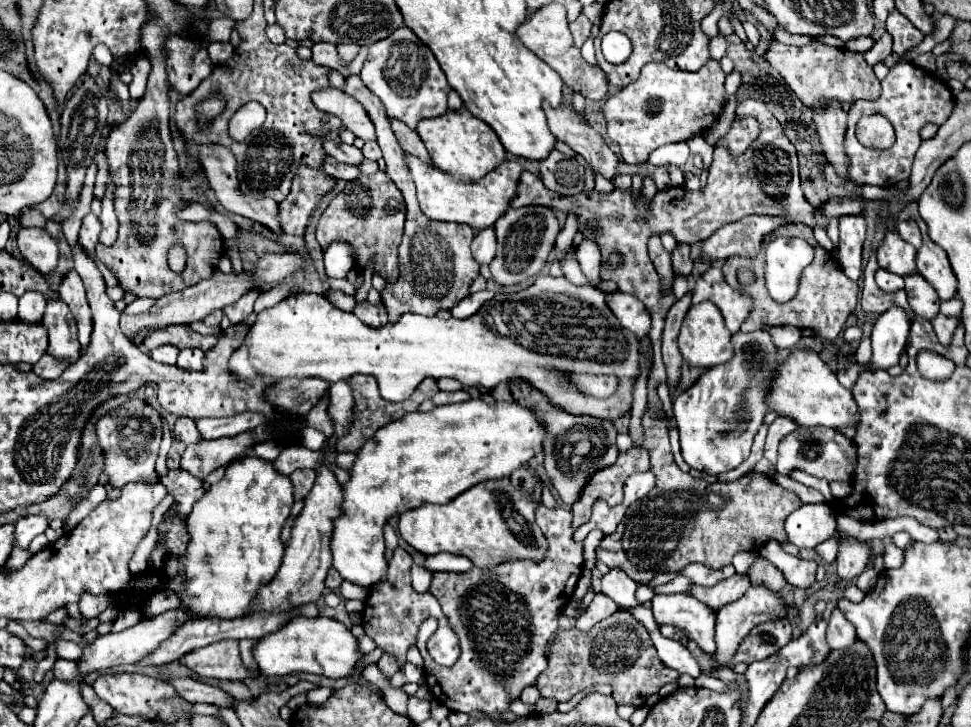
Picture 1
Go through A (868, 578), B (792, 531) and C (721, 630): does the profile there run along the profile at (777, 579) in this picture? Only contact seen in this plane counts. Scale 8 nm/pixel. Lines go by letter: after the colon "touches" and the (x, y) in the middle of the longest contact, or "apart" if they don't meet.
A: apart
B: apart
C: touches (766, 585)

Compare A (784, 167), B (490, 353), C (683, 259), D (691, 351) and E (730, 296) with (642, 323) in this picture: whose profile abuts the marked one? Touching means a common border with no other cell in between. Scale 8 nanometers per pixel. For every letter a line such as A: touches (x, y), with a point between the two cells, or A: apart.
A: touches (644, 305)
B: touches (619, 321)
C: apart
D: apart
E: apart

